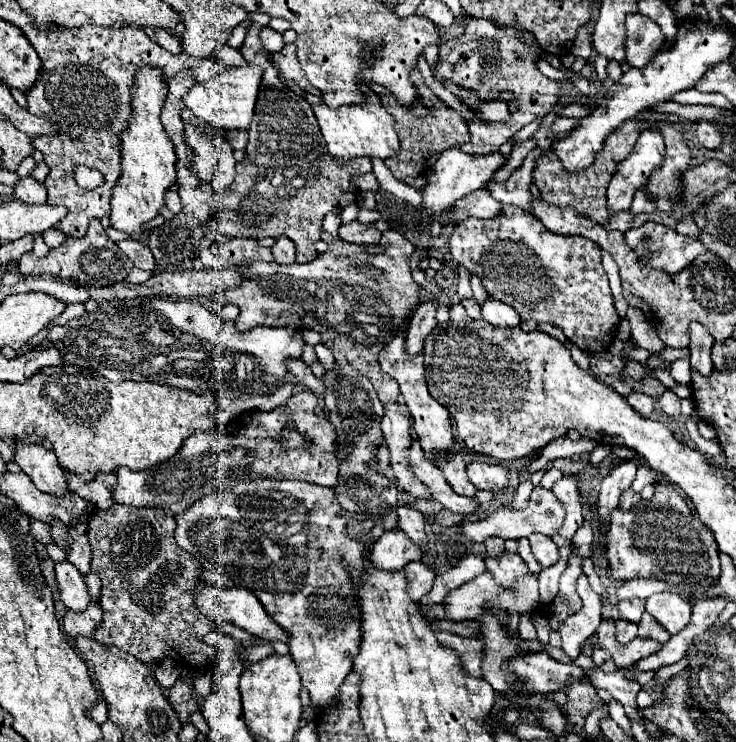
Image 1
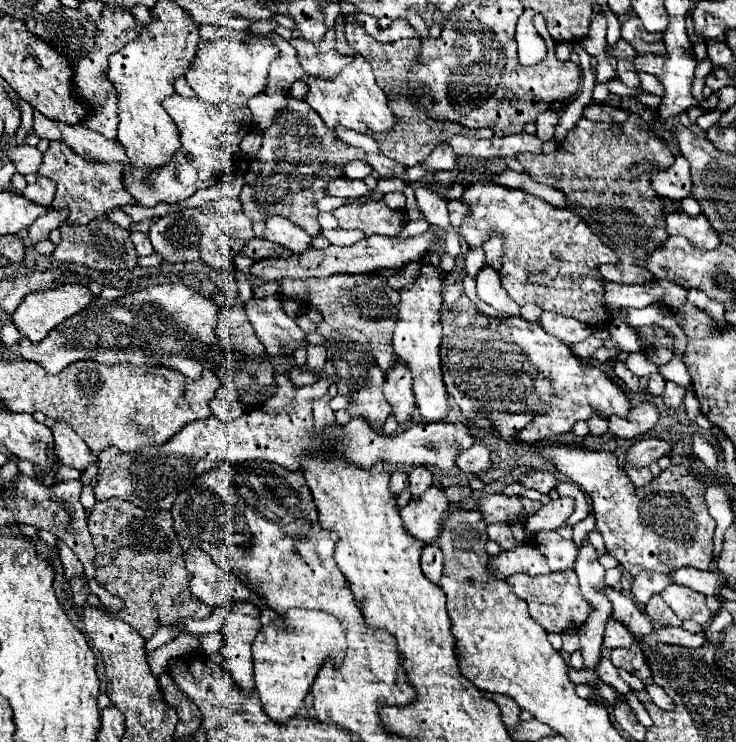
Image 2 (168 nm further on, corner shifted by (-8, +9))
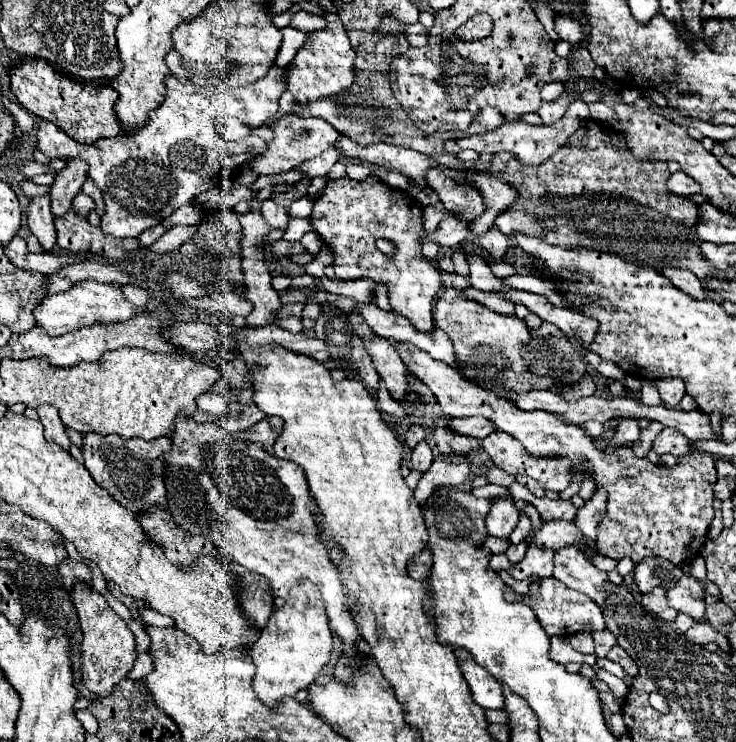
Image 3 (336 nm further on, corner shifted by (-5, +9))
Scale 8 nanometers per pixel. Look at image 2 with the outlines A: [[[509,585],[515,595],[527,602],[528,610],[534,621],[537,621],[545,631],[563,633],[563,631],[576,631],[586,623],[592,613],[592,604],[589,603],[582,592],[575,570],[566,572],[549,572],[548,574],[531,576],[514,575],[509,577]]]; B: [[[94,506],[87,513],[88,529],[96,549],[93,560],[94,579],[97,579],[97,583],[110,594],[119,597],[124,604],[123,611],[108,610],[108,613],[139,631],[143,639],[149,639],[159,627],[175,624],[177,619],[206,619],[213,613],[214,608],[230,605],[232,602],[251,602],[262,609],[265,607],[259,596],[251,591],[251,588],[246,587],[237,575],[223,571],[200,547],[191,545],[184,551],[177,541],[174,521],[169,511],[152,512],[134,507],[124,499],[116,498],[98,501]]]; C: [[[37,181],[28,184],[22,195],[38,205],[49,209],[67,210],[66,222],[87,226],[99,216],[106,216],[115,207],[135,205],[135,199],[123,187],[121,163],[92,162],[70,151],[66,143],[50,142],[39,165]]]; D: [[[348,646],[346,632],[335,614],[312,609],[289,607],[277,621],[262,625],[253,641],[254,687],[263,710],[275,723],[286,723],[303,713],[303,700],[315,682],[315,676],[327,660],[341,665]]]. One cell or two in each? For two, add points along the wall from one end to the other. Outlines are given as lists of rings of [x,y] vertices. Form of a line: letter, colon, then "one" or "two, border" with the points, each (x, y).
A: one
B: two, border (184, 551), (182, 556), (189, 575), (190, 592), (214, 607)
C: two, border (38, 175), (47, 176), (55, 184), (51, 208)
D: one

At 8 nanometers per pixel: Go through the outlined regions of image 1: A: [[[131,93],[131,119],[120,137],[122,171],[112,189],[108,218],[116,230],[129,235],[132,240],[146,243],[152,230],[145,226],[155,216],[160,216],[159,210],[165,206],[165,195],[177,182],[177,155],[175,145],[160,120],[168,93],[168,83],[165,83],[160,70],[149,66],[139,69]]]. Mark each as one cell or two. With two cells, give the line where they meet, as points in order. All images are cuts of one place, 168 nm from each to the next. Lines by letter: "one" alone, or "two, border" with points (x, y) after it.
A: one

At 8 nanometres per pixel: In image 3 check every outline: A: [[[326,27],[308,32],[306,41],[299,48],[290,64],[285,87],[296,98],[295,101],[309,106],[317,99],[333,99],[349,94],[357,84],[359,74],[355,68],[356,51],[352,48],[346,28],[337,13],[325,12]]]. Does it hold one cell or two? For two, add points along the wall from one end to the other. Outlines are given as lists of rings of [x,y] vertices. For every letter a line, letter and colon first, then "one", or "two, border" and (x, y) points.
A: one

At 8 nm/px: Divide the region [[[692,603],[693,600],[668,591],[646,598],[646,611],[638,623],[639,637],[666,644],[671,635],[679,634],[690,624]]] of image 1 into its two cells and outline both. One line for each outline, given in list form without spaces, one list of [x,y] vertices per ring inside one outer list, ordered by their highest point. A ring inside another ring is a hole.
[[[660,592],[646,598],[645,609],[667,633],[679,634],[690,624],[693,600],[684,599],[678,593]]]
[[[645,611],[638,623],[638,635],[640,638],[650,638],[663,645],[667,643],[672,634],[667,633],[665,628]]]

